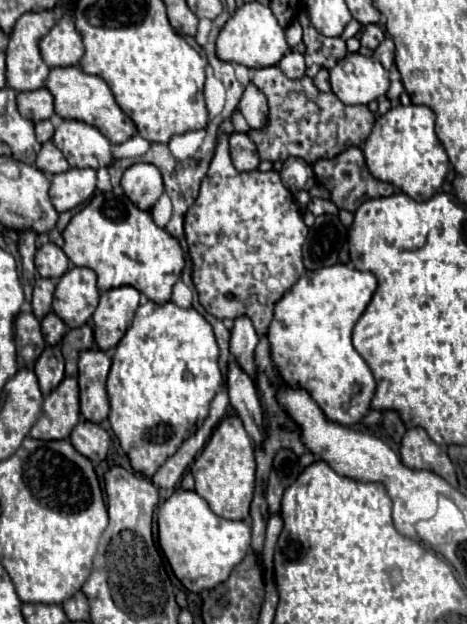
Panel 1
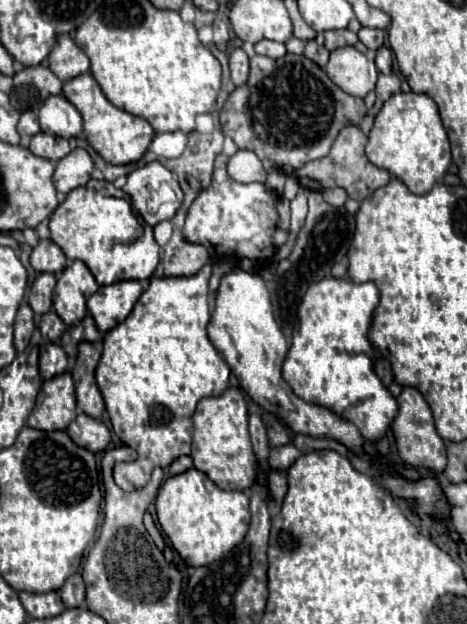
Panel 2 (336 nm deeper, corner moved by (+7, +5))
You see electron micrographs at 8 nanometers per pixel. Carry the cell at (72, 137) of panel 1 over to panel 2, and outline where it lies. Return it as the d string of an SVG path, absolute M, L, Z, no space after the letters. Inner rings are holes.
M49 96L39 110L41 130L49 136L59 136L65 140L77 138L83 132L83 118L77 108L63 96Z

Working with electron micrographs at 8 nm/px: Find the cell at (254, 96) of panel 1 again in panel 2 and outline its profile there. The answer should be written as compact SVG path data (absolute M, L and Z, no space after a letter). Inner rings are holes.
M235 48L229 54L229 68L231 68L231 80L235 86L243 86L249 78L249 58L243 48Z

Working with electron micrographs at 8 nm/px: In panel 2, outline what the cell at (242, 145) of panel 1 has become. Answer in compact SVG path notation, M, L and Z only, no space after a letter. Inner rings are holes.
M239 148L227 162L227 172L235 182L249 184L249 182L265 182L265 168L253 150Z

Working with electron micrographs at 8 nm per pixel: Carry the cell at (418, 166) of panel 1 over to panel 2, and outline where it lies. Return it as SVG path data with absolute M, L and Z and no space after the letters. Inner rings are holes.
M393 94L375 116L365 154L375 166L399 178L413 194L427 194L451 164L451 148L437 104L427 94Z

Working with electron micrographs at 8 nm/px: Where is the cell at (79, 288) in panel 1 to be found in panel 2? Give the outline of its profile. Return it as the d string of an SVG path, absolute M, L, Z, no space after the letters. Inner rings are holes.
M73 260L57 278L53 292L53 308L67 324L79 324L87 312L87 298L97 292L97 282L81 260Z

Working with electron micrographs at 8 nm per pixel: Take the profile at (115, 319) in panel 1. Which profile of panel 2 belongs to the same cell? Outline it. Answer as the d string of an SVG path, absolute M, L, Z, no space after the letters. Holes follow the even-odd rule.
M123 280L111 286L101 286L89 300L87 308L95 318L99 332L107 332L121 324L133 310L143 288L137 280Z

